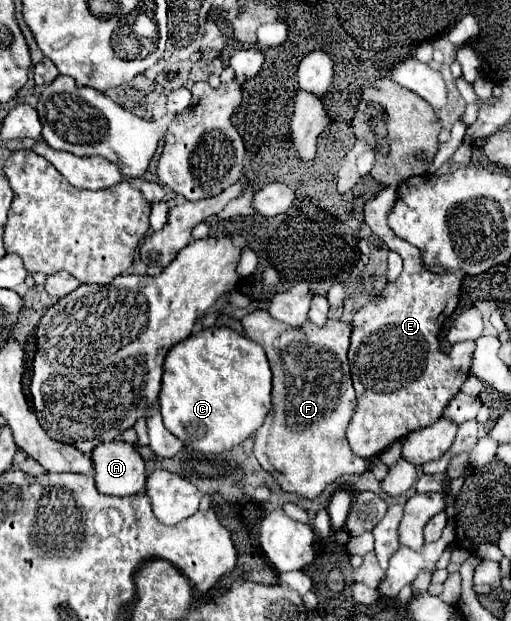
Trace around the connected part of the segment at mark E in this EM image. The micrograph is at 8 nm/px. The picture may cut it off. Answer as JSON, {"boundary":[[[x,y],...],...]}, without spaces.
{"boundary":[[[385,188],[379,192],[377,198],[365,204],[365,222],[371,228],[373,236],[381,238],[385,246],[393,252],[397,252],[403,258],[403,272],[395,282],[391,282],[377,298],[367,302],[363,308],[359,308],[353,316],[353,334],[351,334],[351,348],[349,348],[349,366],[351,366],[351,378],[357,392],[357,412],[353,414],[353,420],[347,430],[347,440],[351,450],[363,458],[377,458],[385,448],[389,448],[393,442],[405,438],[409,432],[431,426],[443,416],[443,410],[447,402],[461,390],[461,384],[469,376],[471,358],[475,344],[473,342],[459,342],[451,346],[449,352],[441,350],[439,344],[439,330],[443,322],[453,314],[459,302],[459,286],[461,280],[455,274],[435,274],[429,272],[423,266],[423,260],[409,242],[401,240],[391,232],[387,226],[387,214],[395,204],[395,188]]]}

